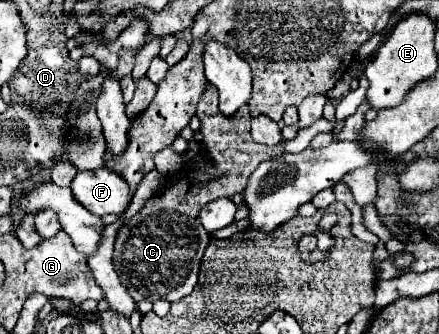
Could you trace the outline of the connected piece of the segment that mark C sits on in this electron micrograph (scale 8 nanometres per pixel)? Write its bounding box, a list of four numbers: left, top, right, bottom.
[114,83,284,303]

